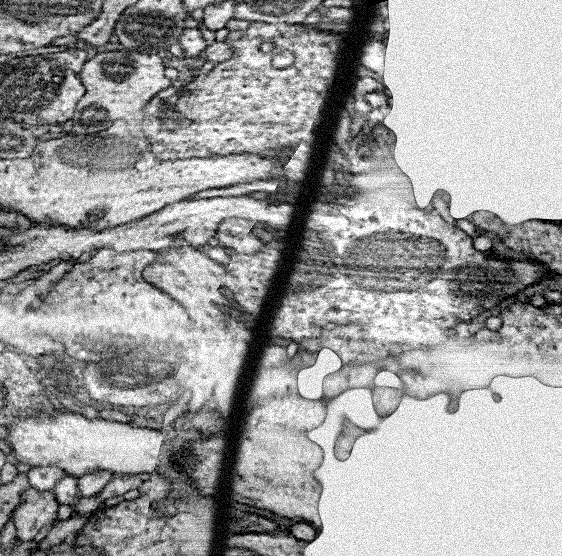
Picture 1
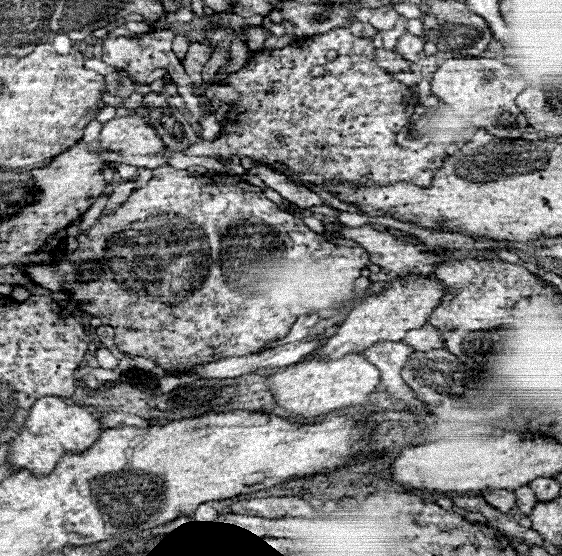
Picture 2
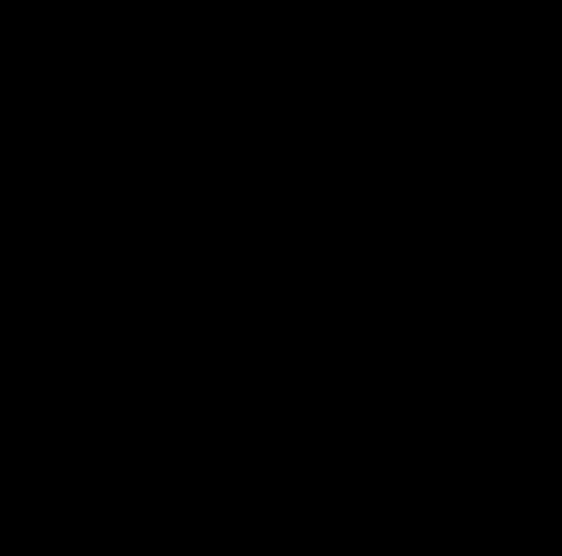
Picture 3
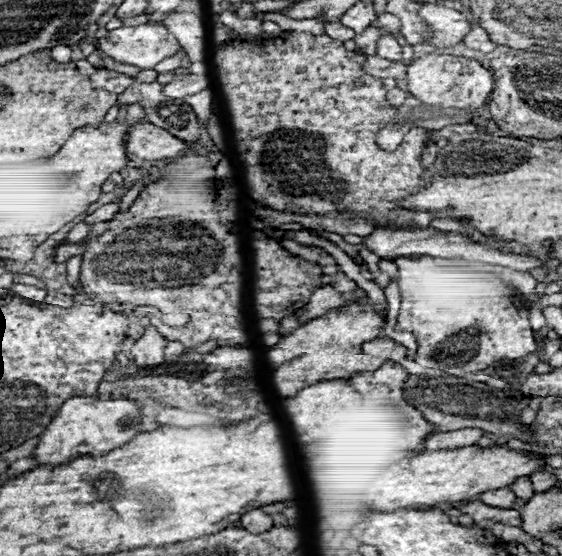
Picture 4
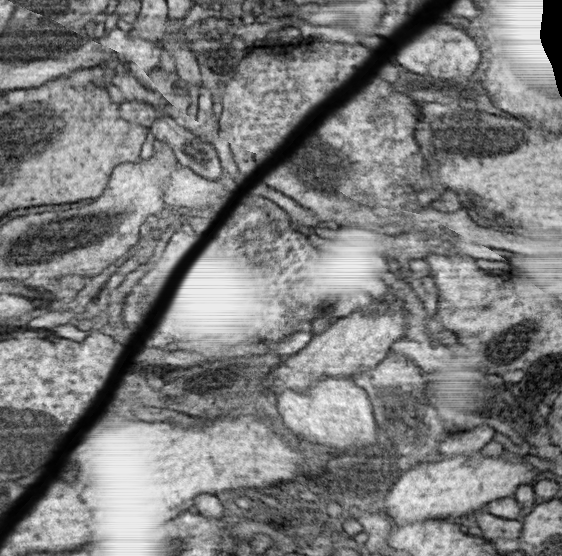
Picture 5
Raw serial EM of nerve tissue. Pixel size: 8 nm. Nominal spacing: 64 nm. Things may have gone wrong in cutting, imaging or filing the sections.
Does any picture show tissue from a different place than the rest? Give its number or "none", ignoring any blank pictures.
none

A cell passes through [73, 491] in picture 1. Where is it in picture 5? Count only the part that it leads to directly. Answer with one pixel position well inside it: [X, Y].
[526, 495]

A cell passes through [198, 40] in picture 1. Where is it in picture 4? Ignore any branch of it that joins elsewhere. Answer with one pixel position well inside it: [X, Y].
[389, 49]

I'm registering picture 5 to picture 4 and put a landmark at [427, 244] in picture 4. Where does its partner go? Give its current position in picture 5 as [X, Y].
[468, 247]

